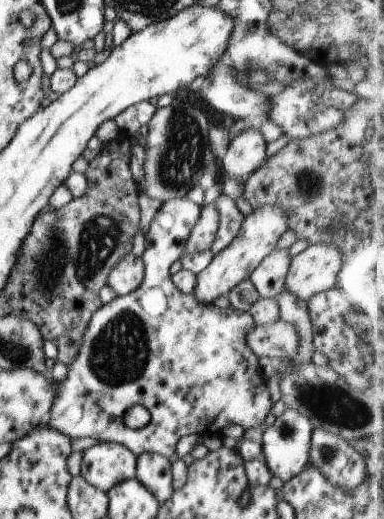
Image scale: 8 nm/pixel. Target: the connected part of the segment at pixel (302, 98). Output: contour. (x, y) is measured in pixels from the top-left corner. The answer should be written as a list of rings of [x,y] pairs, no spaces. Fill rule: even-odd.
[[[313,78],[291,81],[284,92],[271,98],[271,110],[269,110],[268,119],[273,120],[282,132],[291,139],[309,138],[311,135],[337,128],[343,121],[344,112],[353,108],[361,95],[360,90],[349,91],[337,88],[330,78],[326,83],[313,80]]]

